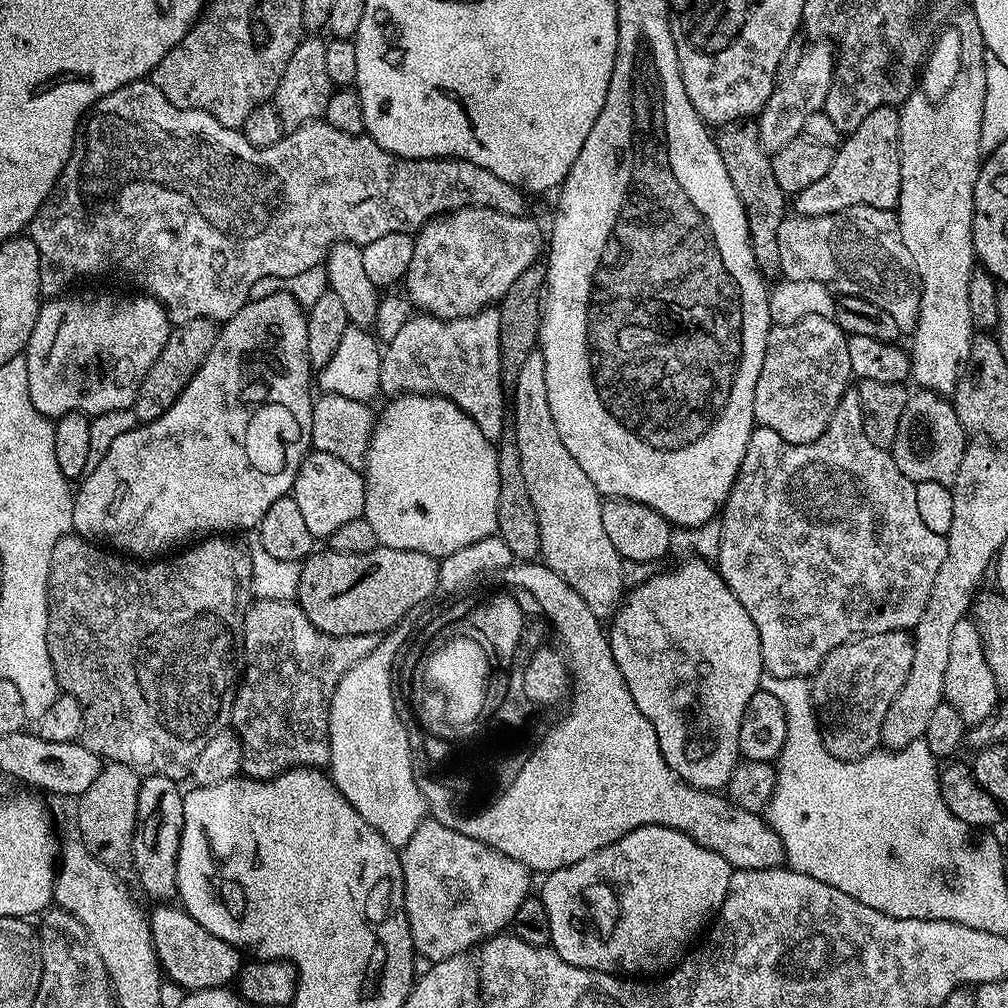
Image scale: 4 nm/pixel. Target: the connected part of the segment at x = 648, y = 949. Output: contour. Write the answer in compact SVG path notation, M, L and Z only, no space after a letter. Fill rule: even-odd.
M657 824L642 826L622 838L618 838L618 842L610 842L610 846L602 846L602 850L582 858L582 862L574 862L570 866L554 870L543 877L544 889L539 889L538 895L546 906L546 914L550 914L550 947L552 951L559 954L562 962L570 962L570 966L594 968L613 974L640 974L636 972L644 971L652 972L648 974L667 974L689 955L690 949L693 947L692 939L696 935L699 937L713 923L714 917L719 913L725 898L728 897L733 871L726 862L726 858L722 858L722 854L718 854L706 846L698 846L698 842L694 842L694 838L690 838L678 830Z

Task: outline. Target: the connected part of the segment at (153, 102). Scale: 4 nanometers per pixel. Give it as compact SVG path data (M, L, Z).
M145 78L142 80L135 80L130 82L126 86L122 86L118 90L114 90L110 94L106 94L102 97L98 103L92 105L88 109L79 129L76 138L76 144L72 148L70 158L66 162L66 166L62 170L62 174L58 178L58 182L54 186L54 190L48 196L48 199L44 201L44 205L38 210L38 214L34 214L34 218L29 222L26 229L27 235L34 242L34 246L38 246L38 254L40 255L40 294L44 298L55 298L65 291L64 288L67 284L72 284L75 280L80 280L83 276L104 276L107 272L125 272L134 283L137 284L137 289L143 290L147 295L153 296L154 299L161 304L164 309L168 312L169 321L173 325L185 324L188 320L194 318L206 318L207 320L214 320L217 322L223 322L234 314L238 314L238 310L242 310L242 306L248 303L250 297L253 295L252 287L255 286L259 280L268 280L271 276L289 276L289 278L295 278L301 276L303 272L313 271L317 266L316 263L323 261L328 255L328 249L333 244L341 243L341 241L349 244L359 244L365 246L368 243L374 242L375 239L383 238L386 234L394 234L395 232L407 233L409 229L416 230L421 226L428 223L430 220L436 219L441 214L447 214L449 212L455 212L457 208L493 208L498 210L502 214L514 214L515 216L521 215L525 211L524 208L524 196L525 193L521 189L515 188L510 182L504 182L502 178L498 178L498 174L490 174L490 170L486 170L482 166L474 166L474 162L466 162L465 160L453 160L451 158L445 158L442 160L407 160L401 156L395 156L390 154L386 150L382 150L382 146L378 146L376 140L371 140L366 134L363 136L351 136L350 134L342 134L342 130L334 130L334 126L323 122L313 122L310 124L304 124L300 128L293 128L285 136L280 139L274 146L266 146L265 148L259 148L258 146L250 146L250 142L246 142L243 131L235 128L227 128L222 126L222 122L218 122L210 114L205 112L199 112L193 108L179 108L174 106L167 98L160 93L154 85L152 85L151 79Z

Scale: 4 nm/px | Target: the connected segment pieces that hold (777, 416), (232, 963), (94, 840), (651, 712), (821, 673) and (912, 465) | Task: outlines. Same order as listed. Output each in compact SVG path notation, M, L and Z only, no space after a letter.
M810 314L810 318L802 318L793 324L777 324L768 331L766 338L766 354L762 358L762 374L758 374L758 386L754 386L754 418L757 425L761 428L774 430L774 434L782 434L782 438L791 444L809 444L814 442L826 430L842 394L850 387L850 381L853 379L852 367L850 366L850 346L848 345L848 333L842 331L836 325L835 319L831 316L819 316Z
M160 902L155 905L156 909L150 912L152 941L163 975L167 979L169 976L174 983L181 984L184 990L223 988L231 985L242 971L241 949L210 934L206 926L199 924L183 907L171 908L172 906L171 903Z
M111 762L101 767L98 778L90 786L90 790L83 792L75 801L76 828L78 838L106 867L120 870L120 867L131 865L132 843L136 829L136 815L138 814L138 794L140 793L141 773L130 766L122 766Z
M684 558L679 561L677 568L669 572L657 571L648 581L642 582L637 588L631 589L625 595L621 605L616 609L616 615L611 617L612 628L607 629L610 650L614 654L614 662L618 662L618 670L622 670L622 678L626 678L626 686L630 690L638 710L646 718L650 718L650 726L654 726L654 734L658 734L658 746L670 766L670 770L679 780L684 780L690 786L701 788L704 792L714 792L727 789L728 779L742 757L738 746L738 730L742 726L742 714L746 710L746 702L761 691L760 678L765 675L762 654L760 653L760 635L758 626L746 614L746 606L734 598L734 590L726 586L726 582L720 576L719 571L709 561L699 558Z
M905 629L890 630L886 634L870 634L853 638L830 650L826 658L811 677L812 707L818 717L818 731L824 742L824 749L839 760L860 760L881 747L880 735L886 710L890 702L902 690L910 665L914 663L914 646L911 635Z
M916 390L909 395L906 408L902 410L902 418L898 421L898 434L894 434L891 446L892 460L916 484L922 482L942 482L952 485L958 474L958 466L962 466L962 454L966 447L966 433L956 413L953 401L941 393L927 390Z

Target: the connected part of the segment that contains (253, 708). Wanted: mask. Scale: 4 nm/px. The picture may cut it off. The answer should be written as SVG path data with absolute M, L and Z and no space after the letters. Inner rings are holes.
M253 599L252 604L248 608L246 614L246 622L244 623L244 658L242 661L242 683L236 689L236 701L232 707L232 723L234 729L244 749L242 750L242 758L244 766L243 775L252 777L253 780L273 780L276 776L280 776L284 772L289 772L292 768L318 768L323 769L330 758L330 742L328 741L328 711L330 710L330 702L334 690L338 686L338 682L342 678L342 674L346 674L346 670L350 670L350 666L354 666L358 662L362 662L362 658L366 658L366 654L370 654L370 650L374 650L380 645L380 636L370 634L354 634L353 636L331 636L322 630L318 630L314 626L314 622L310 622L310 618L306 618L306 614L301 610L299 603L292 600L258 600Z

